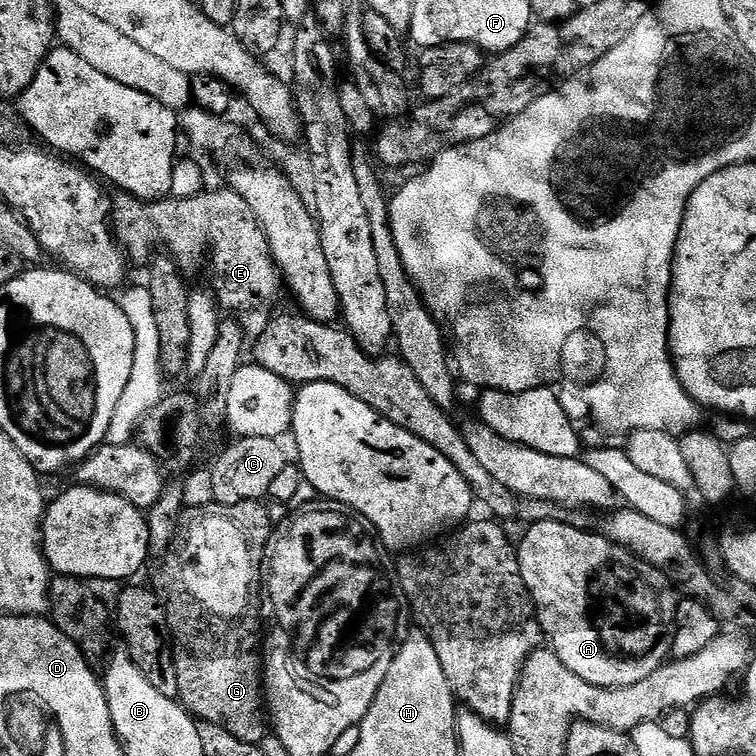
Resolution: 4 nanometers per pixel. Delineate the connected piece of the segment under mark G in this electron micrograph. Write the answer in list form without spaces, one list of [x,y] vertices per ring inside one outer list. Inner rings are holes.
[[[243,500],[234,504],[222,504],[219,502],[208,505],[207,508],[186,508],[183,509],[179,518],[179,531],[175,540],[169,545],[167,551],[163,553],[164,561],[160,564],[160,573],[156,576],[154,591],[160,598],[160,603],[164,605],[164,613],[168,619],[168,631],[171,643],[174,645],[174,655],[176,658],[176,673],[178,674],[178,697],[179,703],[197,721],[205,720],[214,726],[222,726],[234,738],[238,738],[247,744],[259,745],[264,737],[269,735],[270,720],[266,715],[266,693],[264,690],[264,664],[262,663],[262,648],[260,652],[260,608],[256,605],[256,595],[262,592],[262,573],[266,562],[268,544],[272,539],[274,523],[272,516],[264,509],[263,503],[254,500]]]

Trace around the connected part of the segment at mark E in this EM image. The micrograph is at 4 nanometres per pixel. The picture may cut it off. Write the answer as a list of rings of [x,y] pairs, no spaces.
[[[231,186],[221,192],[205,190],[189,200],[165,198],[145,202],[127,194],[114,200],[114,232],[120,247],[136,260],[153,259],[157,250],[166,250],[181,269],[196,264],[196,255],[204,247],[212,248],[211,291],[221,309],[232,312],[252,312],[264,308],[282,292],[280,268],[274,262],[270,242],[246,198]]]

